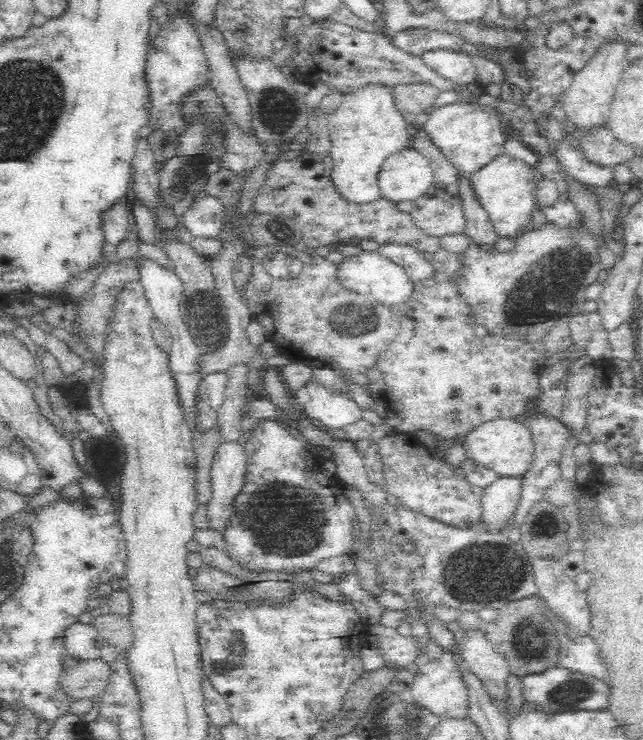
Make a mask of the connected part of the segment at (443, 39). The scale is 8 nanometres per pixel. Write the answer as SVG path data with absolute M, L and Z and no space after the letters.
M422 29L400 31L391 39L398 48L418 57L437 48L450 48L461 52L460 46L464 44L460 38L455 38L450 34L437 34L436 32L432 34Z

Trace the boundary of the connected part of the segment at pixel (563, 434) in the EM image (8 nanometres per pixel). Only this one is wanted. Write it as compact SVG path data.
M538 384L538 388L526 398L526 404L524 404L524 408L526 408L526 418L524 418L523 423L532 433L535 442L535 451L533 454L534 462L532 463L532 468L520 478L521 498L520 505L518 506L519 510L516 510L516 524L514 524L514 527L524 521L524 518L536 502L544 500L545 491L550 487L550 484L561 479L561 470L558 462L560 462L562 450L568 445L569 434L564 423L543 408L544 393L544 391L539 389Z

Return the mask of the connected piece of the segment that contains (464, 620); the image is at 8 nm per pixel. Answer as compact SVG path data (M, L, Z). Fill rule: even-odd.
M469 611L461 613L458 618L458 628L450 631L452 633L452 644L444 648L444 654L440 658L430 660L429 663L419 666L414 674L412 687L410 688L410 699L426 707L430 712L437 714L444 719L461 719L469 716L469 686L464 680L463 644L470 633L482 633L486 623L481 620L478 611Z

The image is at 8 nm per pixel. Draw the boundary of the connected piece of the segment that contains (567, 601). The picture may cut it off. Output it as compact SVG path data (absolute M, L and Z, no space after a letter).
M557 556L532 561L537 595L544 597L575 632L587 632L591 615L585 591L578 589L574 579L565 573Z

